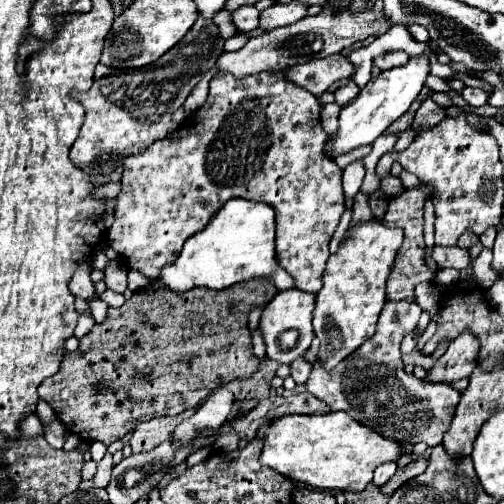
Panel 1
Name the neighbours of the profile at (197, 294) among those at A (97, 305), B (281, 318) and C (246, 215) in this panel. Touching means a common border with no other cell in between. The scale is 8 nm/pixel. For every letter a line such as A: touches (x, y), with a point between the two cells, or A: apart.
A: touches (104, 317)
B: touches (270, 299)
C: touches (218, 289)

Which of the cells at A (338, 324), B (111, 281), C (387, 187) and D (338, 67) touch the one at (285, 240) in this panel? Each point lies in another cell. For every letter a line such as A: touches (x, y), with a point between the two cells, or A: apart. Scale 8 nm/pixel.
A: touches (322, 274)
B: touches (124, 262)
C: apart
D: touches (299, 86)

